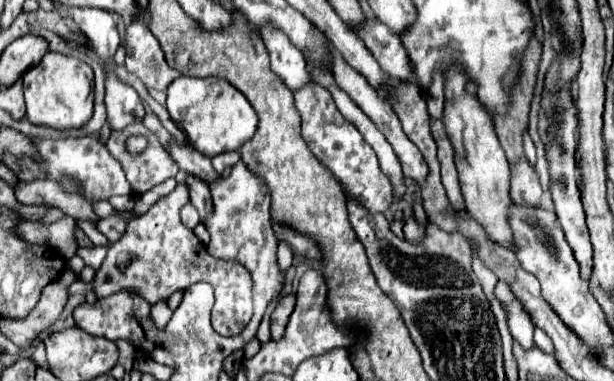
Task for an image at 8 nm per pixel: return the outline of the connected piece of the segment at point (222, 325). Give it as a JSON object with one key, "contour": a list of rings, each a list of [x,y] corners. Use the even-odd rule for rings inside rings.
{"contour":[[[180,183],[170,195],[154,203],[148,213],[130,221],[122,239],[110,245],[102,267],[96,271],[92,281],[94,295],[100,299],[120,289],[134,289],[150,303],[156,303],[160,299],[168,299],[174,291],[182,291],[198,281],[204,281],[210,283],[216,293],[212,327],[218,335],[234,337],[242,333],[254,311],[252,277],[238,261],[224,261],[208,255],[194,231],[184,227],[180,221],[180,207],[184,207],[184,203],[188,203],[188,191],[184,191],[184,185]]]}

